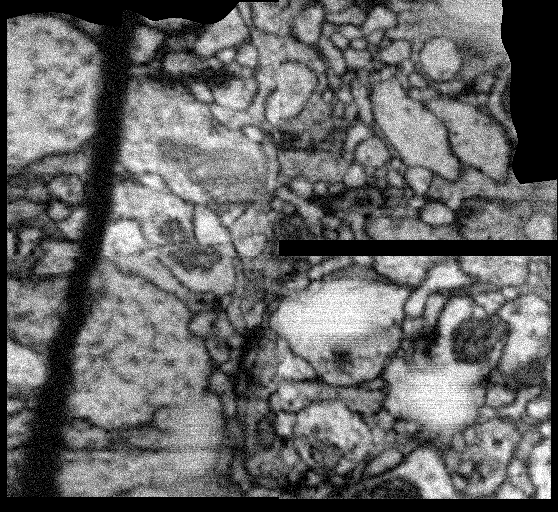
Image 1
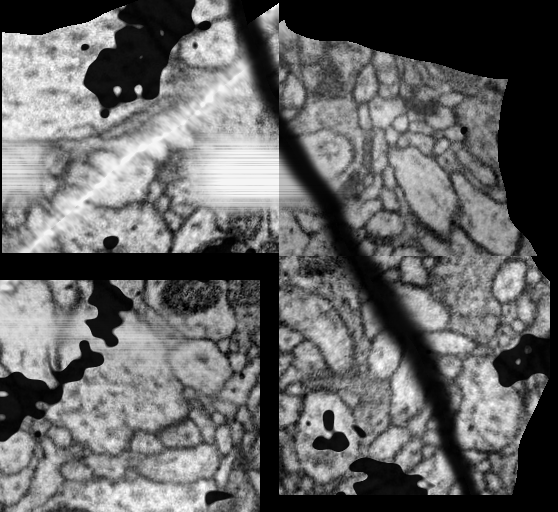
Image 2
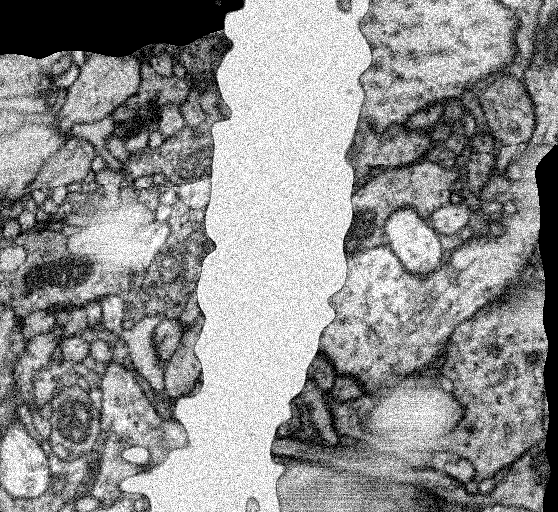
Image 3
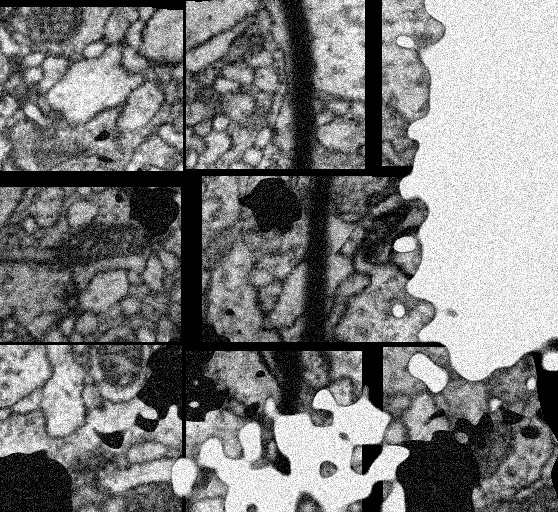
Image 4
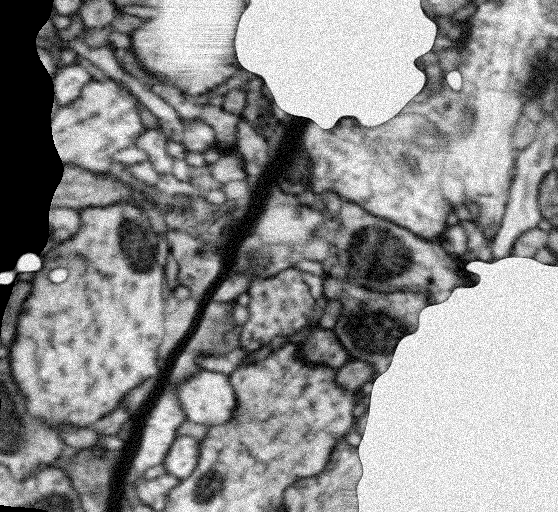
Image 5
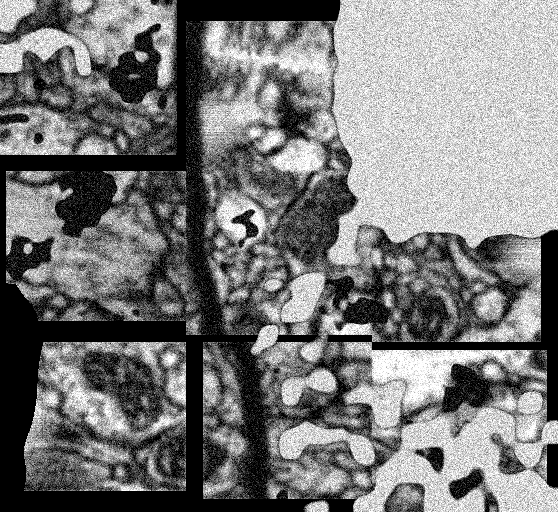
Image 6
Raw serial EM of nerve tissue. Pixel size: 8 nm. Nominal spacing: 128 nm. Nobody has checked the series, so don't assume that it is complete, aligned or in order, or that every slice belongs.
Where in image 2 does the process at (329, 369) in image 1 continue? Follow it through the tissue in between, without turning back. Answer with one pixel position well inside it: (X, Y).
(301, 309)

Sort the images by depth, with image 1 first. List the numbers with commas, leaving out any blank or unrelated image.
1, 2, 3, 4, 5, 6

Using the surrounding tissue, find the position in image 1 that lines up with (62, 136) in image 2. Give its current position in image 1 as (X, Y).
(59, 152)

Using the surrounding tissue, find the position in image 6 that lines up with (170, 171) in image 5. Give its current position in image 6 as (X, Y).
(274, 88)

